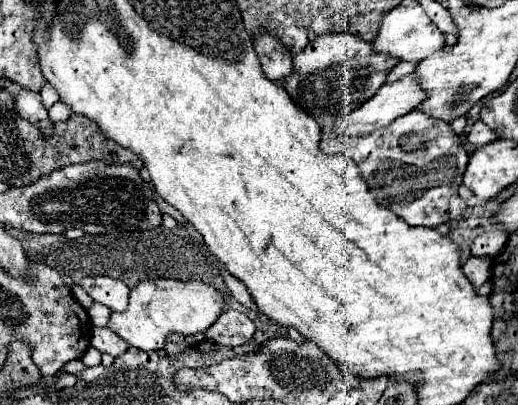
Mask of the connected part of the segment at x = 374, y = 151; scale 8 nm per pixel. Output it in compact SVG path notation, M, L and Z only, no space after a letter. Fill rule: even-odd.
M413 110L369 136L339 136L331 132L331 126L333 118L325 122L323 138L337 139L324 141L321 138L320 149L326 154L343 152L351 156L361 168L363 180L377 192L381 206L393 210L413 226L437 226L461 218L467 204L459 198L457 188L467 166L467 150L447 122ZM351 148L355 152L349 152Z

